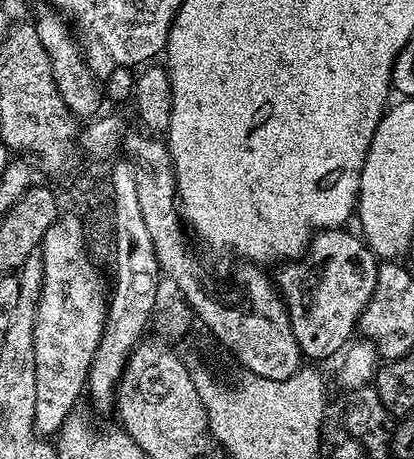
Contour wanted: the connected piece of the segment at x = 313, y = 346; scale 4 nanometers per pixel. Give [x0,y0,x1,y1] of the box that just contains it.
[274,227,378,361]

